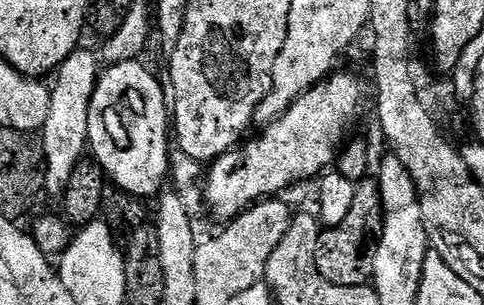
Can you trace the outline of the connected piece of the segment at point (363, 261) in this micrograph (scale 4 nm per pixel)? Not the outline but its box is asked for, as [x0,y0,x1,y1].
[317,180,383,286]

